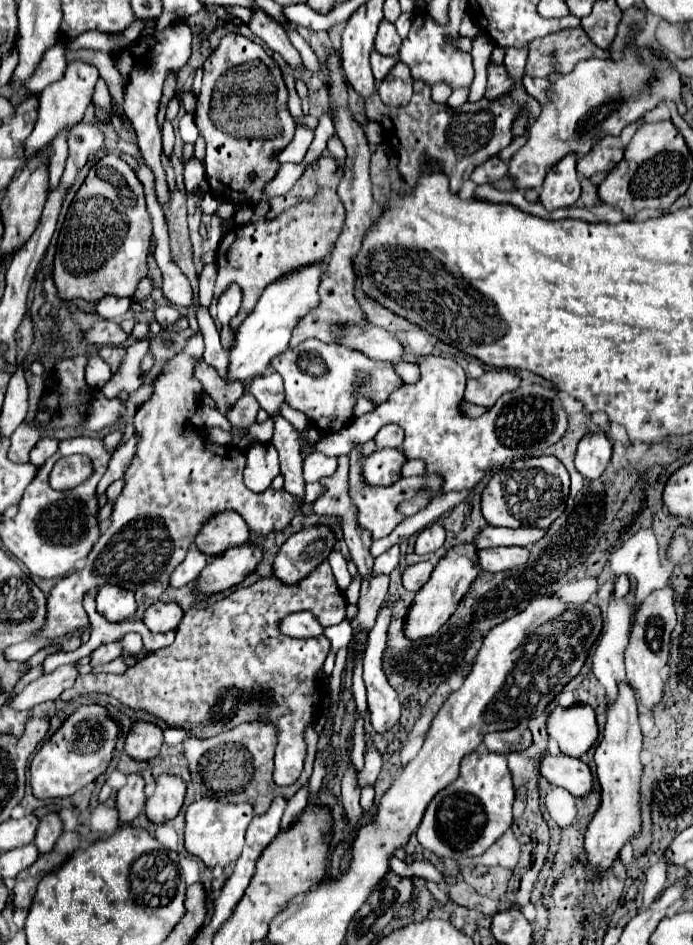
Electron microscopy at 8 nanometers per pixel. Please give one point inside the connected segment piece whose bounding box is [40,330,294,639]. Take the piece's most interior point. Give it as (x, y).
(178, 479)

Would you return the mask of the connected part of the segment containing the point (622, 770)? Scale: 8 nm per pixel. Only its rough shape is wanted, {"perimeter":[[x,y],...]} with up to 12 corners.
{"perimeter":[[626,681],[596,747],[584,851],[600,873],[640,831],[638,703]]}

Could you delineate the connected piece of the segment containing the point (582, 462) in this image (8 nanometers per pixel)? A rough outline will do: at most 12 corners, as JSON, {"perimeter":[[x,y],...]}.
{"perimeter":[[604,431],[588,433],[576,451],[576,469],[598,479],[612,455]]}

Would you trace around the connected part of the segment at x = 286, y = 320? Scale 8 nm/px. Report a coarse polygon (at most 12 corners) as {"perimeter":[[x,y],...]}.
{"perimeter":[[322,263],[266,287],[236,329],[226,379],[248,381],[288,349],[318,305]]}

